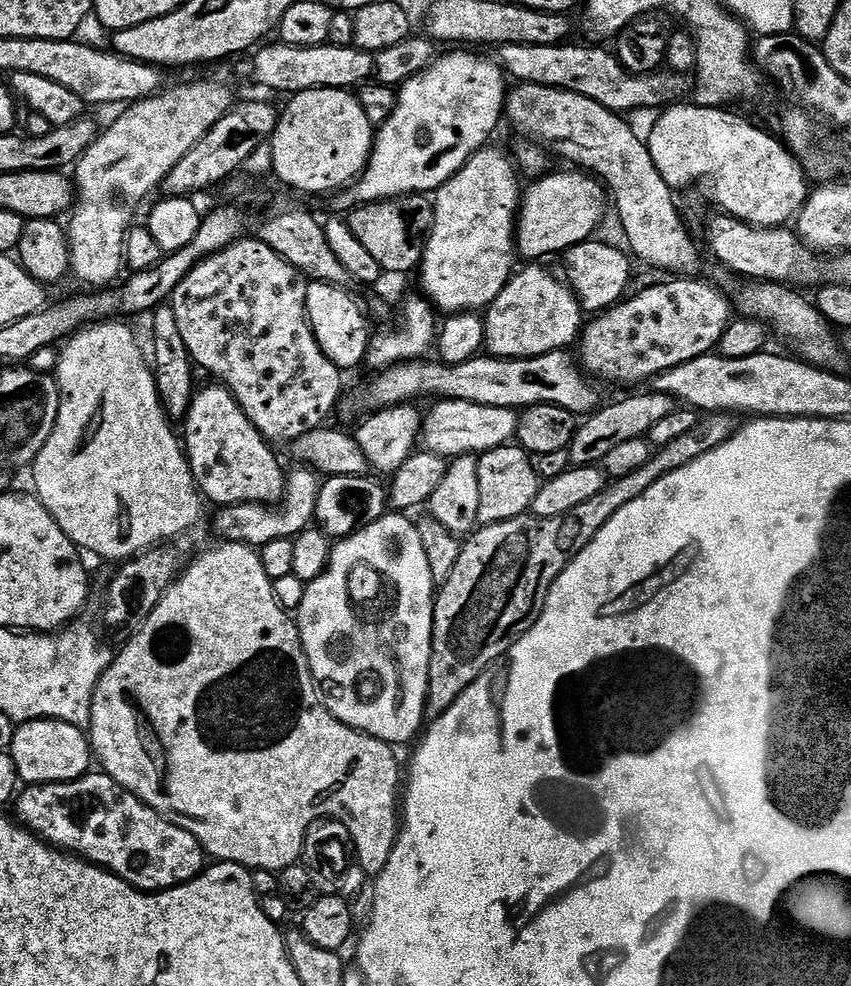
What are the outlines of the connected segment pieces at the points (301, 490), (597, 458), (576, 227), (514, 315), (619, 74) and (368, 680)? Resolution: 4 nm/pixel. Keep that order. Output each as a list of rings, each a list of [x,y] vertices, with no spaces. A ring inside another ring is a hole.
[[[307,466],[293,467],[293,472],[287,473],[284,481],[284,494],[278,506],[266,504],[226,504],[219,509],[216,516],[216,530],[221,541],[227,543],[246,544],[249,547],[261,548],[278,539],[291,539],[299,535],[309,527],[316,519],[316,507],[318,506],[318,494],[320,493],[321,477],[313,469]]]
[[[655,390],[642,392],[638,396],[628,396],[625,400],[616,400],[613,404],[607,404],[597,408],[585,419],[588,420],[585,424],[583,421],[577,427],[572,446],[567,449],[571,463],[577,468],[599,465],[606,458],[606,454],[622,446],[622,442],[645,439],[648,432],[654,430],[654,426],[662,422],[662,418],[666,418],[666,414],[674,410],[672,397],[663,396],[662,393]]]
[[[549,171],[523,189],[516,221],[516,251],[528,259],[525,261],[540,262],[543,256],[559,257],[575,244],[597,235],[596,227],[604,220],[605,185],[583,171],[568,171],[572,172]]]
[[[524,266],[513,275],[508,285],[498,294],[498,298],[486,309],[484,322],[484,348],[491,355],[502,358],[534,358],[538,354],[550,354],[567,349],[577,343],[582,332],[582,309],[576,295],[559,275],[540,268],[544,266]]]
[[[565,42],[554,46],[506,46],[499,49],[498,60],[505,73],[521,84],[537,84],[547,88],[564,88],[577,92],[617,114],[629,114],[635,108],[663,109],[683,101],[689,95],[690,80],[679,72],[658,71],[648,76],[633,76],[620,65],[611,51],[604,48],[583,48]]]
[[[385,514],[381,520],[376,520],[365,528],[359,528],[350,536],[337,539],[332,545],[332,553],[328,559],[326,570],[322,574],[318,574],[318,578],[305,583],[301,605],[294,611],[296,628],[300,631],[300,641],[304,647],[308,665],[313,678],[316,679],[322,703],[330,710],[332,717],[354,730],[365,732],[366,735],[373,736],[376,740],[383,740],[385,744],[393,746],[404,744],[407,740],[414,739],[413,741],[415,741],[421,735],[426,724],[428,679],[430,678],[430,658],[432,657],[432,627],[434,626],[434,606],[438,591],[438,585],[431,578],[429,559],[426,558],[425,547],[422,544],[422,538],[419,537],[417,525],[408,519],[409,517],[404,514]]]

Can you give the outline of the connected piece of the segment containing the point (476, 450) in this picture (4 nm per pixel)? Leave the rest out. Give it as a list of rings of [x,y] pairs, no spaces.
[[[437,399],[436,404],[422,420],[420,440],[423,451],[433,452],[445,458],[476,456],[502,448],[516,440],[516,431],[521,422],[515,408],[502,406],[478,406],[478,402]]]

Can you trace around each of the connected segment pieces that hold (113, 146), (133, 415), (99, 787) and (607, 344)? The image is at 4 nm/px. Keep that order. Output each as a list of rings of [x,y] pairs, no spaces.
[[[196,80],[193,84],[180,84],[177,88],[171,88],[171,86],[165,87],[163,90],[157,92],[155,96],[140,100],[136,104],[127,105],[127,107],[121,111],[124,113],[122,113],[105,132],[103,129],[103,131],[97,135],[96,140],[86,150],[83,158],[74,165],[74,173],[76,172],[76,176],[74,175],[74,188],[78,193],[78,203],[71,209],[70,217],[72,216],[72,221],[66,224],[68,249],[72,251],[72,267],[70,272],[73,277],[76,275],[84,284],[96,284],[92,286],[112,286],[121,279],[120,271],[123,273],[126,268],[124,263],[124,240],[128,236],[128,229],[133,227],[134,224],[132,212],[128,209],[128,204],[134,203],[135,200],[146,199],[155,188],[157,191],[157,189],[163,185],[165,178],[170,174],[170,170],[174,170],[174,166],[178,166],[178,162],[182,162],[182,158],[186,158],[186,154],[190,154],[192,147],[196,145],[232,107],[234,107],[234,99],[232,100],[232,92],[226,85],[219,84],[216,80]]]
[[[109,318],[103,322],[97,322],[85,327],[75,333],[59,349],[54,373],[56,384],[60,387],[58,418],[46,446],[42,446],[42,450],[38,453],[36,459],[32,461],[30,473],[32,472],[32,480],[36,483],[36,489],[34,489],[36,499],[41,500],[48,513],[54,518],[54,522],[58,522],[58,526],[62,526],[62,530],[72,539],[72,543],[77,548],[85,553],[93,552],[94,555],[101,556],[104,560],[125,562],[147,552],[149,549],[163,545],[165,542],[175,541],[172,540],[175,536],[180,536],[187,528],[194,527],[200,520],[202,493],[196,486],[196,479],[192,473],[192,467],[188,464],[188,457],[182,447],[181,437],[178,435],[177,429],[176,432],[172,429],[174,427],[173,421],[164,412],[159,392],[156,389],[156,378],[153,376],[153,369],[147,359],[144,361],[144,352],[140,349],[135,334],[126,325],[119,324],[118,321],[119,319]]]
[[[89,771],[66,784],[33,784],[23,790],[25,792],[21,791],[14,800],[14,816],[23,827],[36,833],[53,848],[75,854],[89,864],[107,868],[142,892],[164,892],[168,888],[177,888],[179,884],[190,882],[200,875],[206,867],[204,847],[198,838],[194,838],[194,834],[169,822],[163,814],[154,811],[149,804],[143,804],[133,792],[127,792],[121,784],[114,782],[114,778],[104,775],[103,771]]]
[[[672,278],[669,284],[644,288],[637,296],[629,295],[607,312],[601,312],[587,321],[578,340],[578,360],[584,370],[612,382],[655,381],[666,370],[682,366],[699,356],[707,356],[719,345],[722,334],[734,316],[734,308],[712,284],[703,284],[700,278]]]

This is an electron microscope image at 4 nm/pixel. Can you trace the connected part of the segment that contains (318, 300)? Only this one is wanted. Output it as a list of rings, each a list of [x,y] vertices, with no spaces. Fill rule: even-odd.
[[[309,283],[306,290],[306,314],[312,327],[314,338],[334,362],[334,366],[341,370],[356,368],[363,365],[368,358],[368,341],[372,339],[373,329],[368,329],[369,313],[351,296],[348,288],[340,288],[336,284]],[[365,312],[365,313],[364,313]]]

